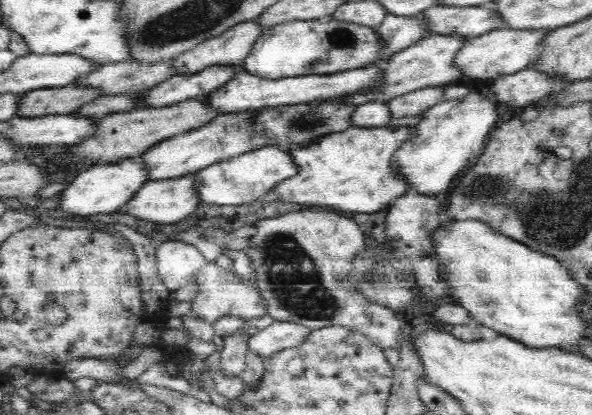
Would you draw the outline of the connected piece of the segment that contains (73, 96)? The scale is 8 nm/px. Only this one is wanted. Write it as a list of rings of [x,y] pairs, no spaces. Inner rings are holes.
[[[73,86],[30,91],[23,94],[16,104],[18,119],[38,119],[40,117],[58,117],[73,115],[85,103],[96,98],[92,90],[80,90]]]

